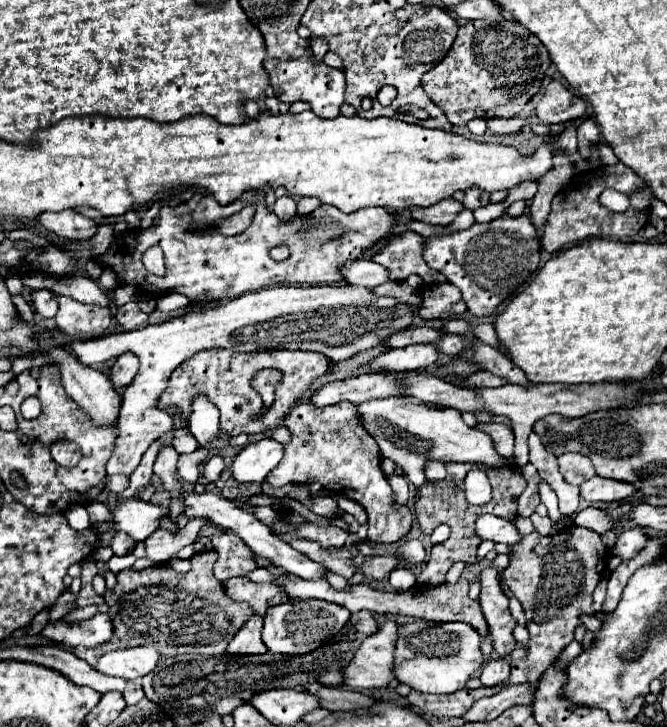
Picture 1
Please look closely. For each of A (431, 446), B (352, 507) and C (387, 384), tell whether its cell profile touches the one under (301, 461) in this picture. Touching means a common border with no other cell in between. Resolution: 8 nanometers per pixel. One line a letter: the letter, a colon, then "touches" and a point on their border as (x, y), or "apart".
A: touches (367, 432)
B: touches (357, 503)
C: touches (330, 405)

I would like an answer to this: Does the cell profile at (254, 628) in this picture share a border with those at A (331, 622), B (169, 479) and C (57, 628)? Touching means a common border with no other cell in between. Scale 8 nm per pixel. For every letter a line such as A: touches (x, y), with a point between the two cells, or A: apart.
A: touches (261, 635)
B: apart
C: apart

